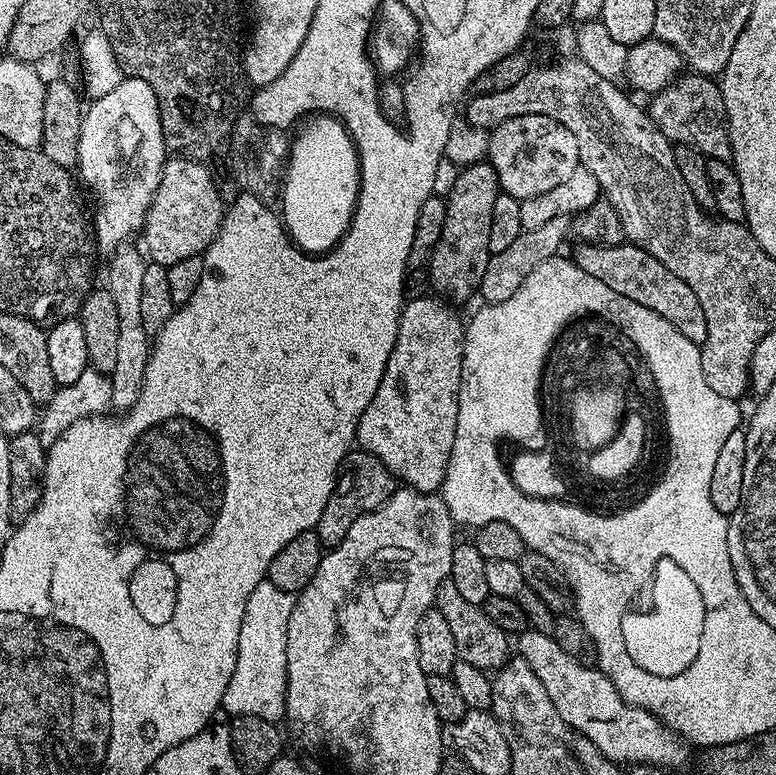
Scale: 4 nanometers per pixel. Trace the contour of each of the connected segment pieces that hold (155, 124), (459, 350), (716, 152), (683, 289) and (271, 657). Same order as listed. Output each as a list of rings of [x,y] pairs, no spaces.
[[[128,76],[114,90],[93,99],[88,105],[80,122],[76,162],[78,174],[80,172],[96,198],[96,214],[94,212],[92,216],[94,238],[97,245],[108,252],[127,243],[128,238],[143,229],[145,214],[153,200],[153,194],[157,192],[168,151],[158,114],[158,98],[154,98],[154,90],[150,90],[150,86],[142,82],[142,78]]]
[[[432,294],[405,303],[386,374],[356,431],[356,444],[383,462],[397,481],[417,492],[443,489],[450,450],[454,450],[466,327],[455,311],[459,312]]]
[[[681,74],[649,100],[652,101],[646,104],[648,117],[658,126],[660,133],[667,140],[672,141],[673,145],[689,144],[709,160],[731,161],[732,147],[728,137],[726,110],[719,83],[713,77]]]
[[[583,242],[575,245],[576,253],[574,259],[576,265],[586,274],[598,278],[598,282],[606,282],[614,294],[622,294],[622,298],[630,298],[630,302],[638,302],[654,314],[666,318],[682,334],[695,344],[701,345],[706,342],[706,314],[702,314],[702,306],[698,303],[698,294],[678,278],[678,274],[670,274],[662,262],[654,258],[646,250],[642,250],[636,244],[627,242],[618,246],[602,246],[601,244],[585,244]]]
[[[267,578],[254,586],[254,594],[250,594],[250,599],[246,601],[246,614],[242,614],[234,674],[220,703],[220,708],[228,711],[232,718],[261,720],[275,725],[285,719],[286,626],[290,626],[290,614],[295,605],[296,596],[293,593],[278,590],[278,586]]]

